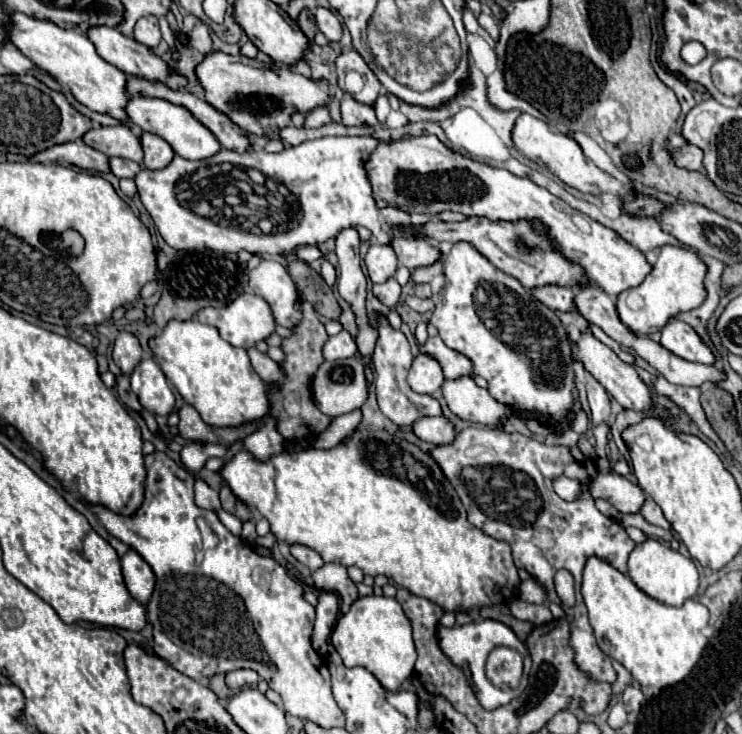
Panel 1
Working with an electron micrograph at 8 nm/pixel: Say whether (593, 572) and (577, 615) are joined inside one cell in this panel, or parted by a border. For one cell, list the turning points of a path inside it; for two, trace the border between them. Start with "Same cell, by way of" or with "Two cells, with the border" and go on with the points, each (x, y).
Two cells, with the border (596, 636), (594, 635), (594, 629), (590, 625), (588, 609), (581, 594), (584, 565), (588, 557), (596, 555), (596, 557), (601, 557), (621, 572)

